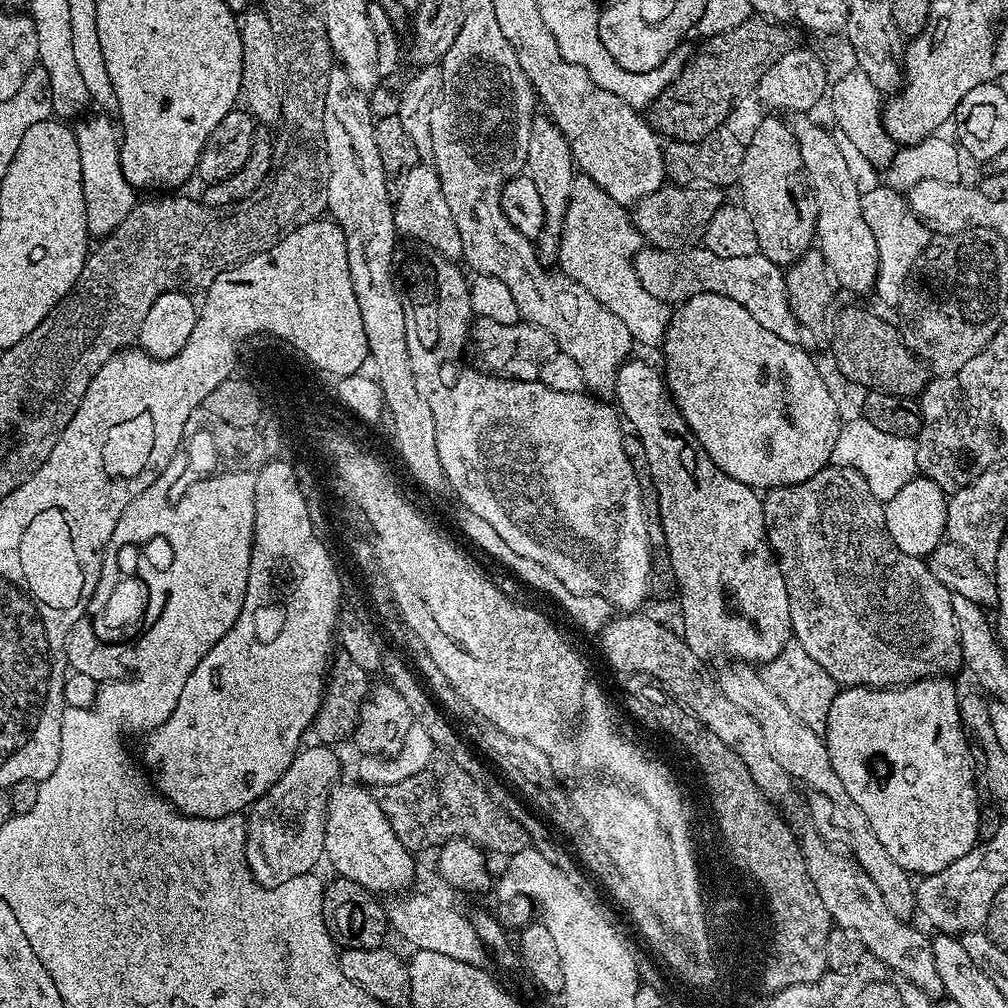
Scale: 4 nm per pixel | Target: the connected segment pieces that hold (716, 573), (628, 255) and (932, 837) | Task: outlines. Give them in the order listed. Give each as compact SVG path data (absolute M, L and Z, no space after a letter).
M629 358L625 360L624 365L618 370L614 389L614 397L616 396L617 404L615 404L615 407L618 409L619 415L627 423L628 420L632 423L631 431L640 439L642 446L646 446L646 462L648 463L646 476L647 479L654 482L654 487L658 489L662 544L666 549L668 562L672 565L672 576L675 577L675 580L677 579L676 584L680 587L681 592L680 608L684 611L684 632L682 631L682 639L687 642L688 648L694 650L694 654L701 658L708 658L711 652L716 652L719 648L725 648L732 655L729 657L733 661L753 666L768 664L793 639L793 634L792 623L790 622L790 602L786 594L786 582L782 578L782 570L772 551L772 547L768 544L768 531L764 525L764 502L761 493L757 489L746 486L734 478L730 478L730 474L718 470L718 466L709 458L706 450L702 450L702 446L694 438L694 434L689 432L682 414L672 402L672 397L668 391L667 384L664 382L663 375L657 369L655 372L646 361L636 359Z
M583 174L572 182L572 197L564 215L564 229L560 231L558 268L565 276L577 280L602 306L609 308L630 330L637 345L652 348L663 345L670 319L669 305L654 298L638 282L634 257L645 247L646 241L633 221L624 217L625 209L616 204L599 186Z
M951 679L915 680L912 684L904 685L903 688L845 687L843 690L837 691L834 706L830 706L830 718L826 718L826 730L822 734L824 744L830 754L830 762L837 772L839 780L842 781L842 786L846 786L850 798L854 798L854 802L858 802L858 810L862 810L862 814L866 814L866 822L870 822L870 830L874 830L874 834L878 834L878 842L882 842L886 854L890 854L890 858L894 858L894 862L898 862L898 866L902 866L902 870L920 878L946 870L946 866L950 866L950 862L958 862L958 858L970 854L970 850L976 847L978 843L976 838L978 834L978 814L982 804L981 801L976 801L978 784L974 779L974 760L970 755L970 741L963 724L960 722L958 691L956 692L955 686L948 680Z

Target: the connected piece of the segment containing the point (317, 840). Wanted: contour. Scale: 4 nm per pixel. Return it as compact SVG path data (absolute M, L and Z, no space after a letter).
M319 742L313 745L313 748L301 747L286 774L282 774L246 812L246 862L252 871L252 879L260 881L266 888L290 882L295 876L309 875L324 856L326 812L316 804L329 803L330 793L341 779L340 760L329 745Z

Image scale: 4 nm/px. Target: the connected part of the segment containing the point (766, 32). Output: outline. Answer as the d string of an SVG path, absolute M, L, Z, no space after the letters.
M749 18L729 32L717 36L709 36L703 41L697 52L691 53L690 59L681 73L674 78L672 84L666 86L655 101L646 109L646 119L661 137L682 142L698 142L706 138L725 123L727 116L737 103L747 101L755 93L756 83L786 54L794 44L790 33L779 23L767 18Z

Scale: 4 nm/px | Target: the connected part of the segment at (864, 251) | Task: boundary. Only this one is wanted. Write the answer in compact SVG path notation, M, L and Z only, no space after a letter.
M804 114L797 115L790 127L802 154L804 175L816 199L815 243L829 277L839 287L841 284L848 292L871 293L878 274L878 242L874 242L874 234L870 234L870 226L866 226L866 218L862 218L861 196L839 149L839 139L808 118Z

